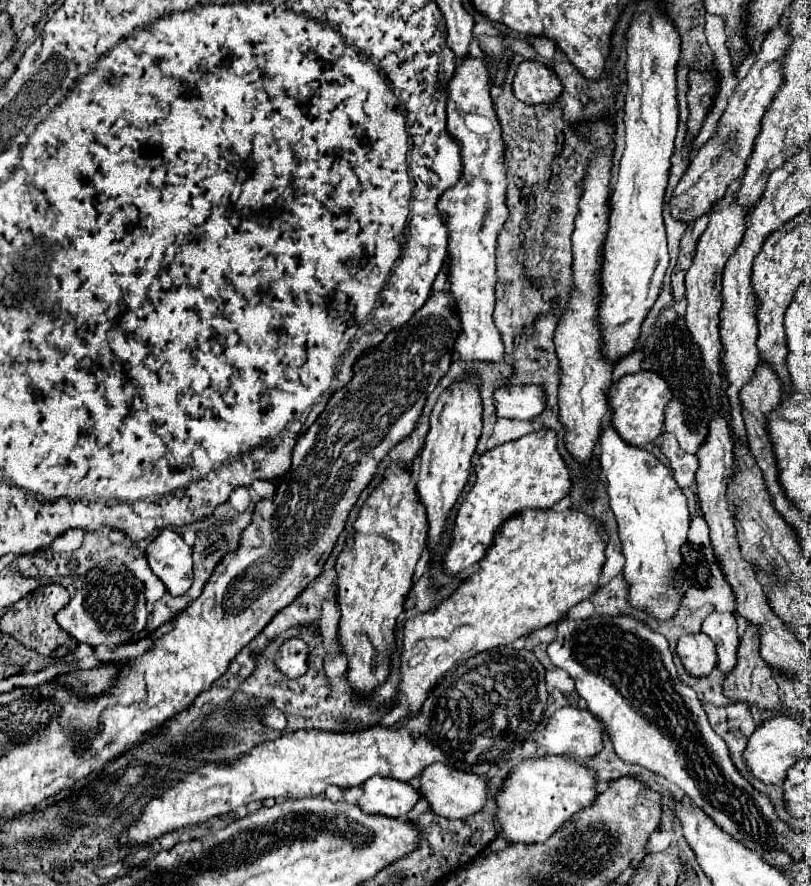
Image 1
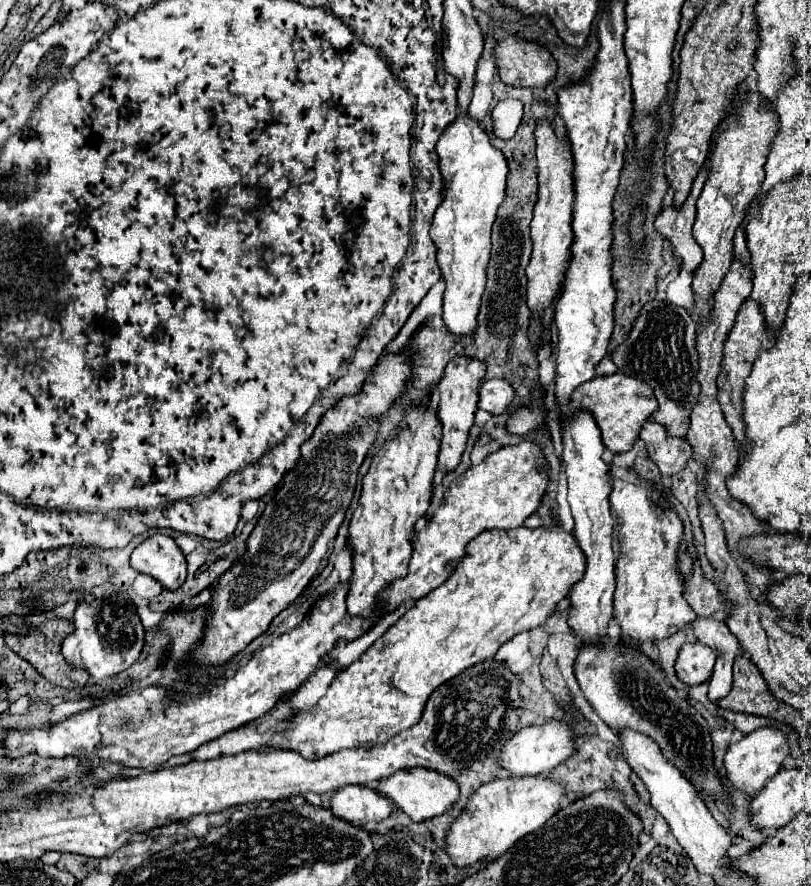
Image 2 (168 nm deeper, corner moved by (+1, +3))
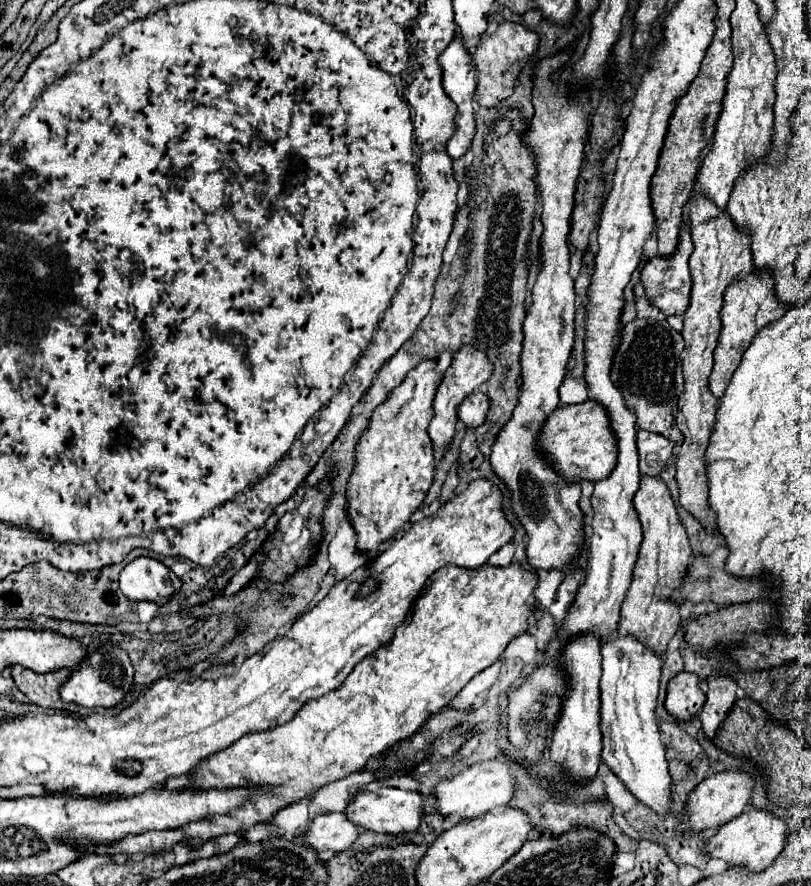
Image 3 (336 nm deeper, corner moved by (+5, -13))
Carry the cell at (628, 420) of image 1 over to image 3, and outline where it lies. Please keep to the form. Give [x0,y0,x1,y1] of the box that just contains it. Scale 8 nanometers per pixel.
[537,400,617,482]

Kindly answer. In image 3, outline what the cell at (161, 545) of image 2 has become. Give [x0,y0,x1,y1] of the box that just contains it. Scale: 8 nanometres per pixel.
[119,558,181,604]

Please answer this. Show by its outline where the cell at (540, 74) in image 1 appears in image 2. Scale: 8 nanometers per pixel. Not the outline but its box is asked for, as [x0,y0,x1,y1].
[493,38,557,88]

